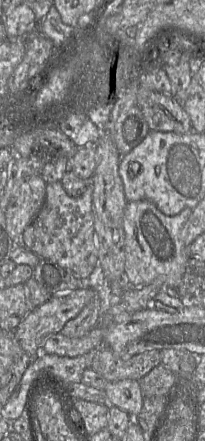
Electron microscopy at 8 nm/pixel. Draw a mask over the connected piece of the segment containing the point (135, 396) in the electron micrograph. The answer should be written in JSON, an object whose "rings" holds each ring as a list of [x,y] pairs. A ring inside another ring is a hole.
{"rings":[[[137,380],[108,382],[105,388],[108,403],[136,417],[143,406],[143,395]]]}

